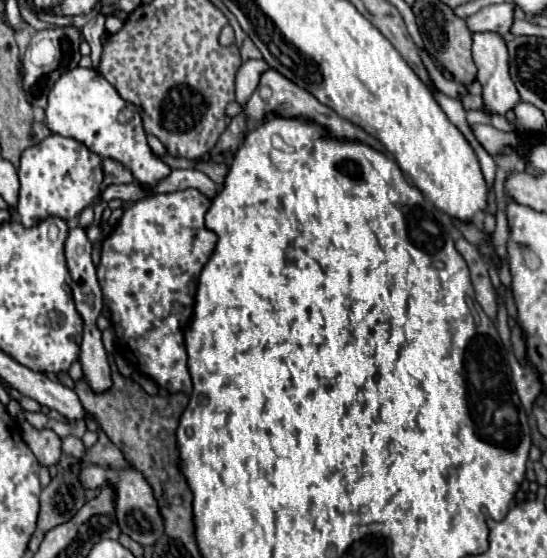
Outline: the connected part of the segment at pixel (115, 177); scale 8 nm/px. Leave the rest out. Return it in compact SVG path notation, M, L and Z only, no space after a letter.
M102 159L102 171L104 171L104 185L134 181L132 173L124 165L120 165L118 161L112 161L112 159Z

